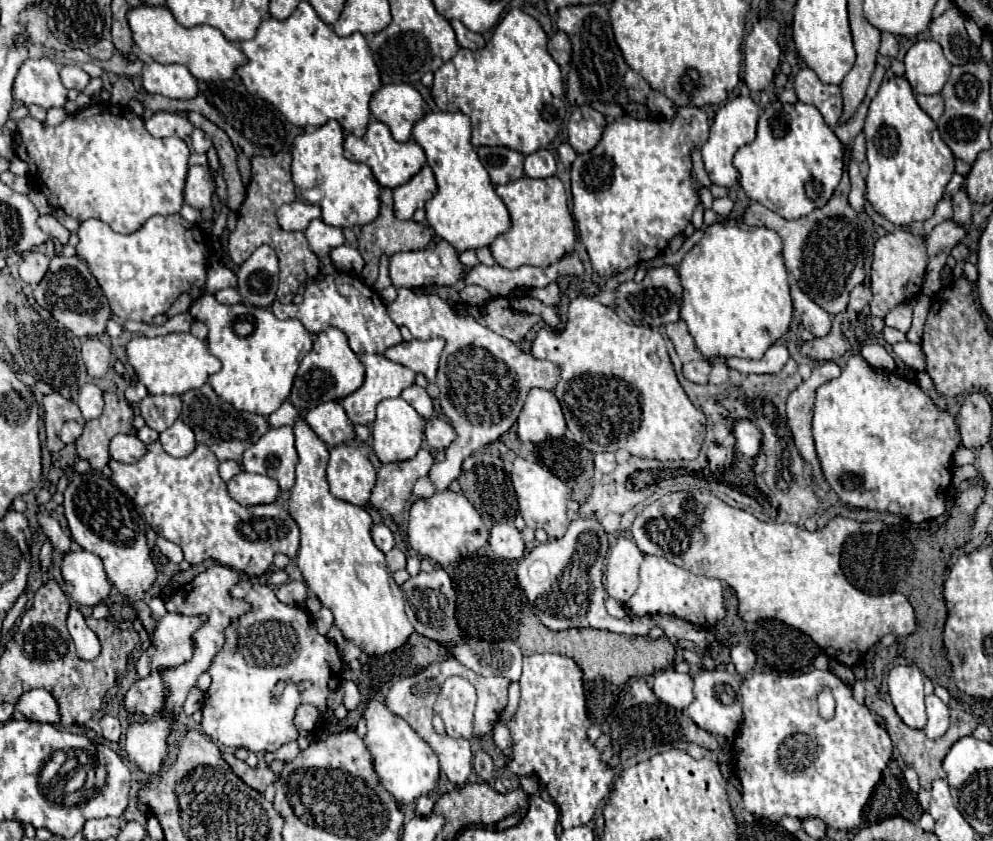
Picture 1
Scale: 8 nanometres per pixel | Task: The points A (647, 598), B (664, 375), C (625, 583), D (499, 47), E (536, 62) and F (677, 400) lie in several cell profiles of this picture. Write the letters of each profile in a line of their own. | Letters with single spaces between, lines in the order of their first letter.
A
B F
C
D E

